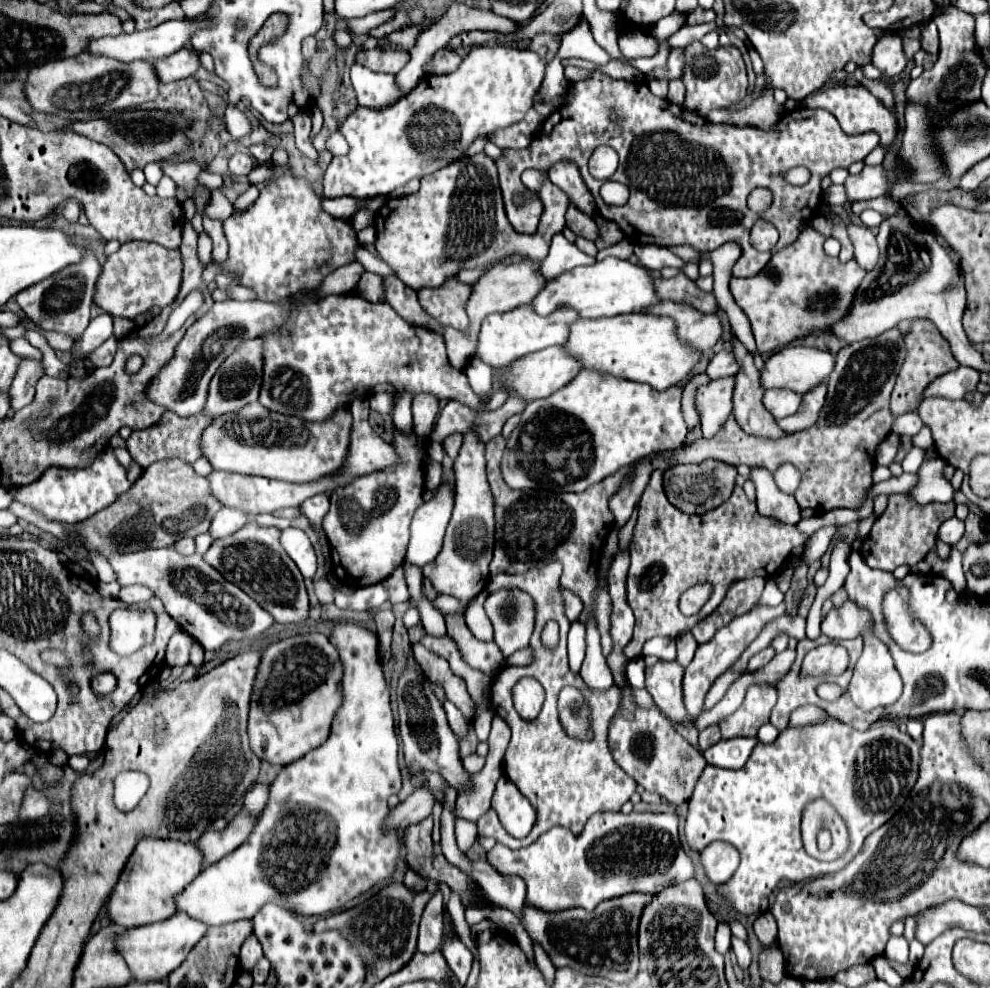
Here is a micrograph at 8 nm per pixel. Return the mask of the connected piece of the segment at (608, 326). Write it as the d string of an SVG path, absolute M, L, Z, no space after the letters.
M631 313L599 319L579 319L575 325L571 325L565 347L583 363L585 369L599 369L623 379L647 383L659 391L687 381L703 359L703 351L691 343L685 343L677 335L677 323L663 315Z

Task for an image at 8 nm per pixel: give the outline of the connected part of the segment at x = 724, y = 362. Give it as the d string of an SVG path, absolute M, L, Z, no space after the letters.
M719 351L709 367L707 367L707 375L711 379L721 379L721 377L729 377L729 375L737 375L739 371L739 363L735 361L735 353L733 351Z

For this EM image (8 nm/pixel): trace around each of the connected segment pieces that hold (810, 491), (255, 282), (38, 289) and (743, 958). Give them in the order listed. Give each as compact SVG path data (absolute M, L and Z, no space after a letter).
M897 327L877 335L871 341L855 341L845 345L837 353L837 365L827 383L827 403L823 405L821 417L813 427L779 439L751 437L739 429L731 415L731 421L723 425L723 433L719 433L719 437L699 439L697 443L687 445L685 451L671 451L663 455L675 463L701 463L705 459L717 459L727 465L761 465L769 471L775 471L781 463L793 463L803 473L801 487L795 493L801 509L859 509L867 497L867 491L873 487L871 471L875 465L875 451L891 433L889 395L905 355L903 333Z
M283 173L265 185L251 207L235 211L223 221L223 229L229 241L229 259L221 267L235 271L245 287L257 291L257 299L261 301L285 301L303 289L317 287L317 283L335 267L355 261L353 251L357 247L357 235L351 223L335 221L335 217L327 215L321 209L321 197L315 193L311 183L293 173Z
M85 249L83 265L71 265L71 269L63 269L63 273L55 273L55 277L47 277L39 285L25 289L15 299L29 321L33 321L43 331L59 331L67 333L73 339L79 339L79 333L89 325L91 319L91 305L95 295L95 283L99 279L101 265L97 263L95 255Z
M734 936L731 940L731 947L737 958L738 964L743 970L746 970L750 966L753 959L751 949L747 947L747 944L743 940Z

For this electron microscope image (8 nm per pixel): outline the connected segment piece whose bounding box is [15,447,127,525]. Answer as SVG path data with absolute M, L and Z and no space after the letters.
M107 447L103 453L95 457L95 461L89 467L83 469L63 469L63 467L49 467L39 481L21 487L15 495L17 501L29 503L41 513L45 513L51 519L59 519L63 523L77 523L85 521L87 517L101 511L105 505L113 503L121 493L127 489L127 471L121 467L121 463L113 457L113 449Z

